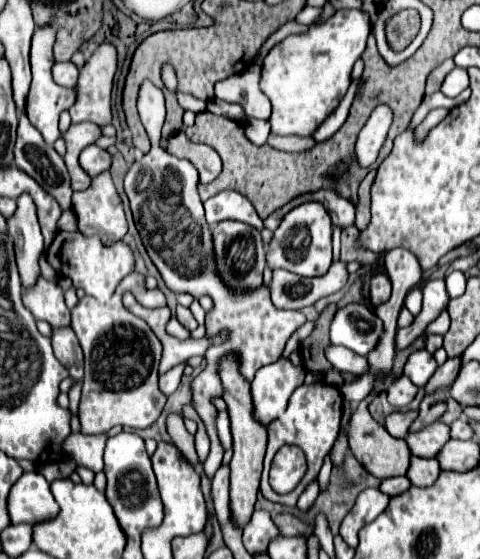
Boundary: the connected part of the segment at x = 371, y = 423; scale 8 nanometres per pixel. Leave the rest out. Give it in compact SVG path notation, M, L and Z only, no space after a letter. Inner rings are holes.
M444 310L437 319L431 322L424 333L417 338L417 340L410 345L408 348L400 352L394 360L391 373L388 377L380 384L374 386L371 393L358 404L358 410L352 414L352 422L350 422L350 430L348 430L348 438L350 438L350 452L354 454L354 458L364 466L366 472L370 472L372 476L384 480L384 478L392 478L392 476L404 476L404 472L408 470L408 464L410 464L410 450L408 450L408 444L404 440L398 440L398 438L392 438L384 428L382 424L378 424L368 410L368 406L372 400L382 391L385 391L394 381L395 377L399 377L403 374L403 367L409 357L409 355L417 350L424 348L425 336L428 333L434 333L436 331L449 330L450 327L450 316L447 310Z

